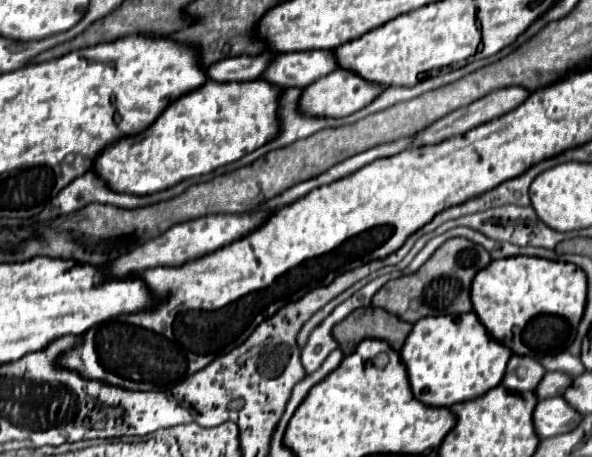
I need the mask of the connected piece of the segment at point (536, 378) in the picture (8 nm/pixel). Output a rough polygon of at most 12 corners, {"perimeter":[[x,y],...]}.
{"perimeter":[[513,355],[503,387],[535,391],[547,371],[537,359]]}

